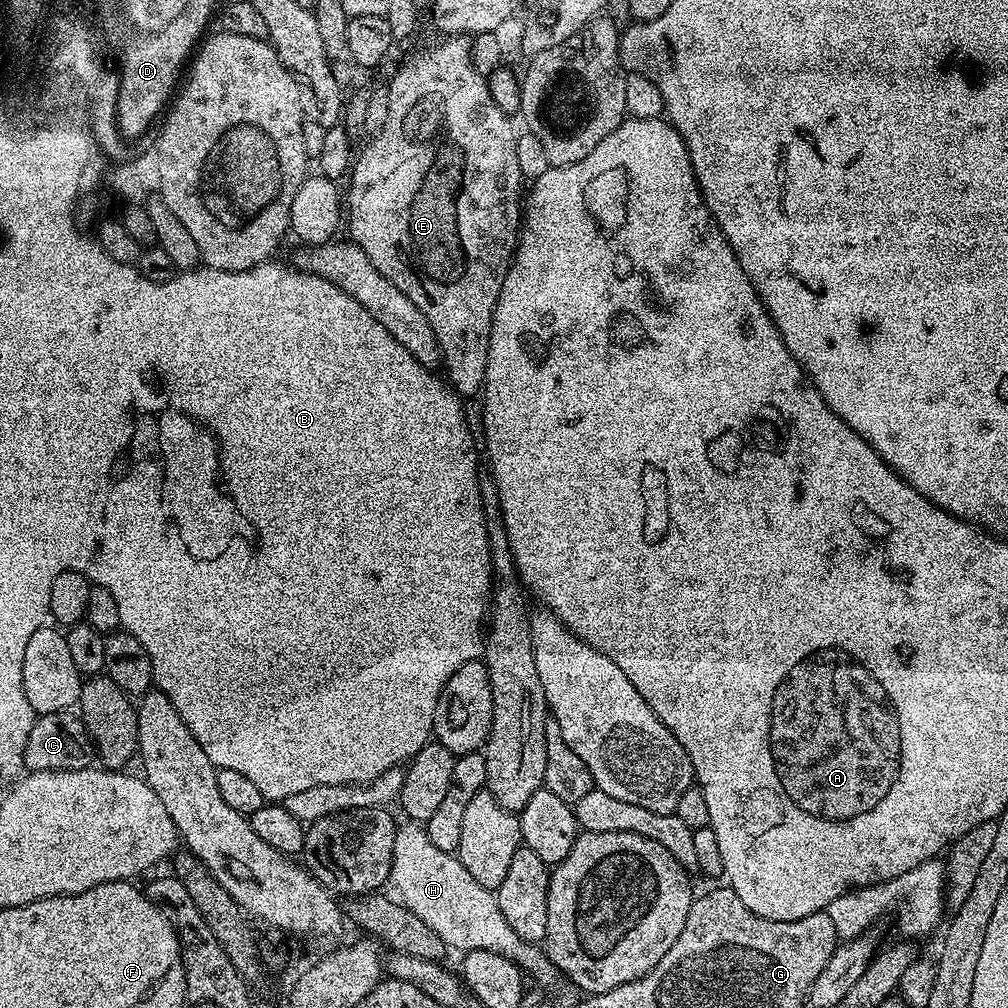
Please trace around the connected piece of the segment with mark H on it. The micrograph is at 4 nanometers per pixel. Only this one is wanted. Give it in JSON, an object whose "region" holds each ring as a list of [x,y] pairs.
{"region":[[[404,822],[397,827],[390,884],[396,887],[395,895],[400,903],[418,914],[418,918],[422,918],[422,922],[426,922],[449,949],[460,948],[461,953],[494,950],[494,954],[502,954],[502,958],[514,961],[529,977],[557,975],[543,947],[528,944],[510,930],[510,922],[506,922],[498,906],[495,891],[478,886],[466,866],[462,866],[459,856],[438,850],[438,846],[430,842],[427,827],[416,822]]]}

